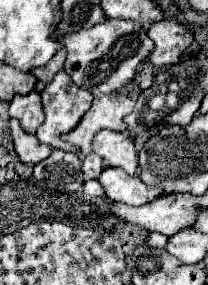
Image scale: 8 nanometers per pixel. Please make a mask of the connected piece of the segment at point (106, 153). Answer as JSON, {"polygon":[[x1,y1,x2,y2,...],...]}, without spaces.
{"polygon":[[100,130,92,140,92,152,96,152,106,166,118,166,128,174,136,172,138,152,128,132]]}

